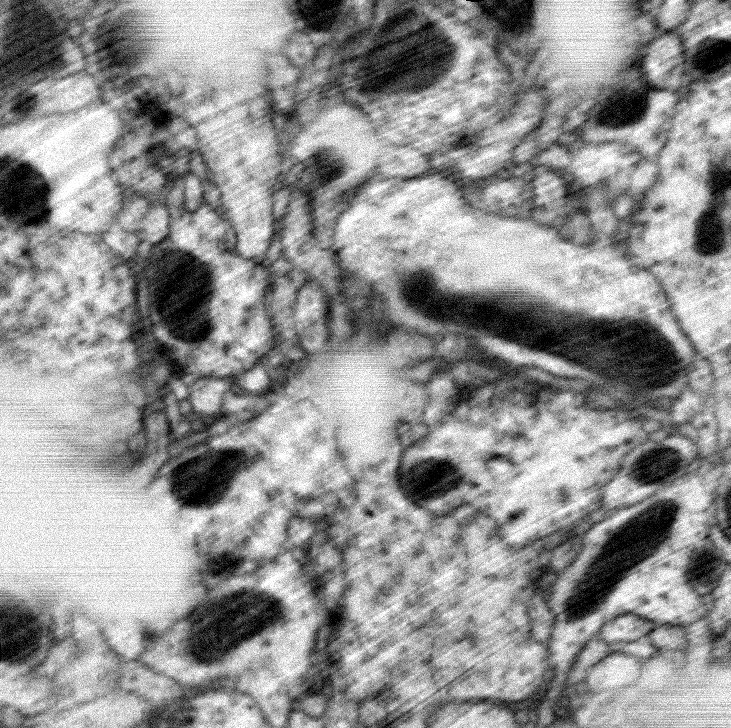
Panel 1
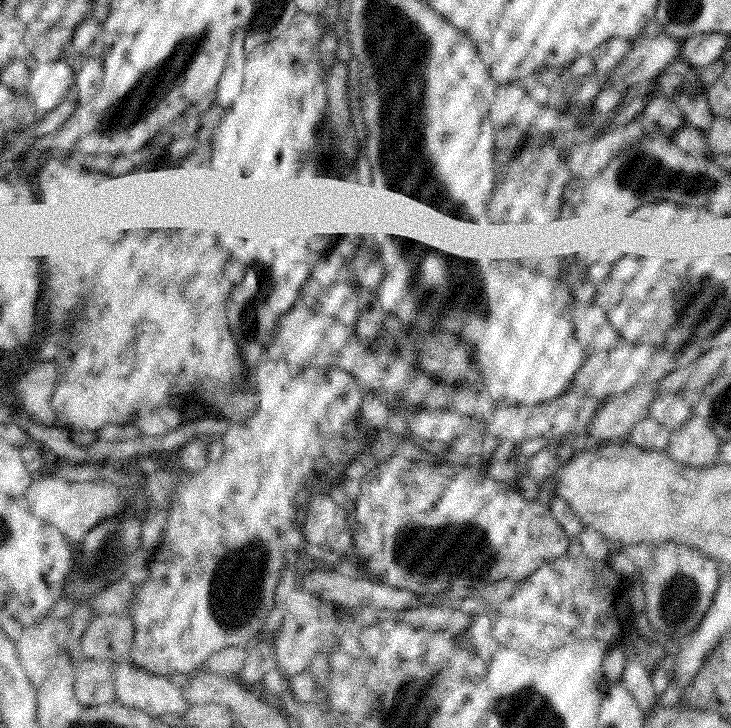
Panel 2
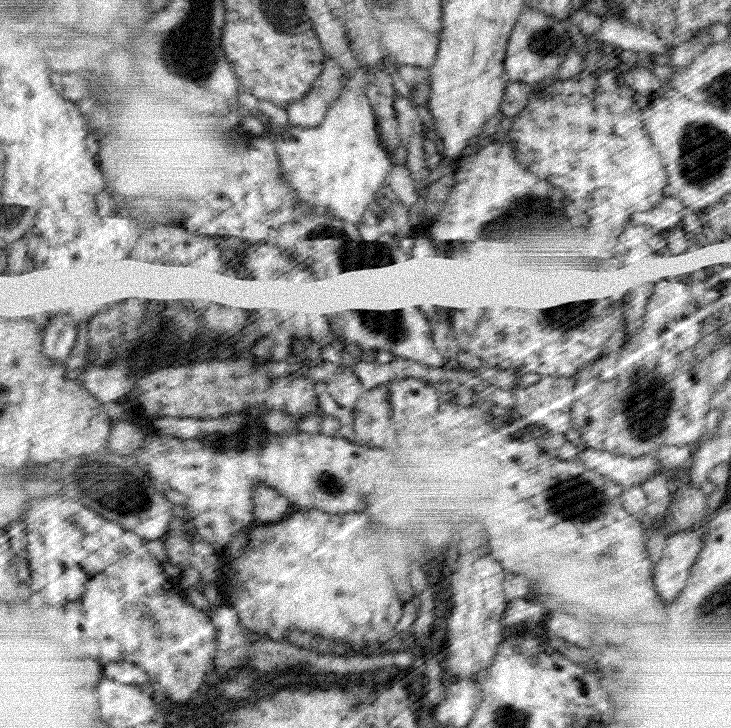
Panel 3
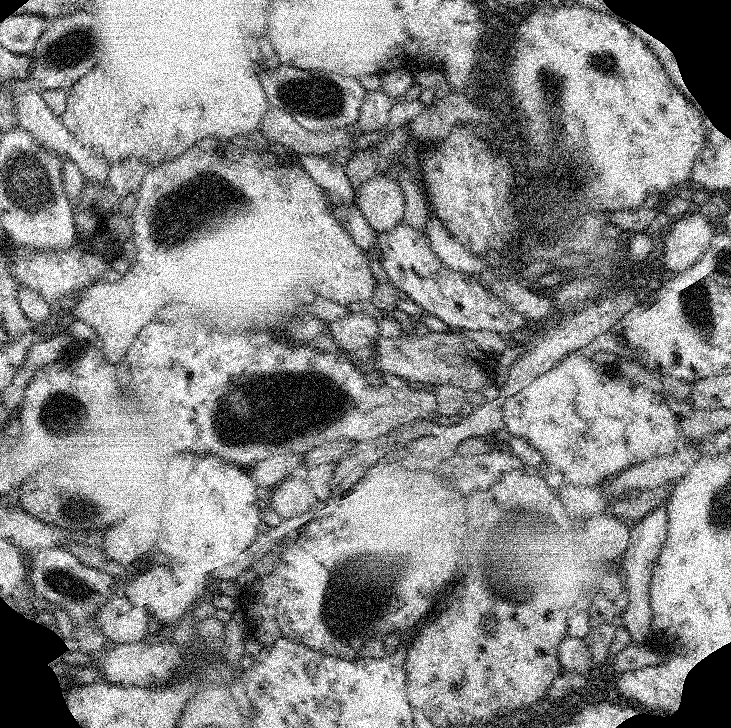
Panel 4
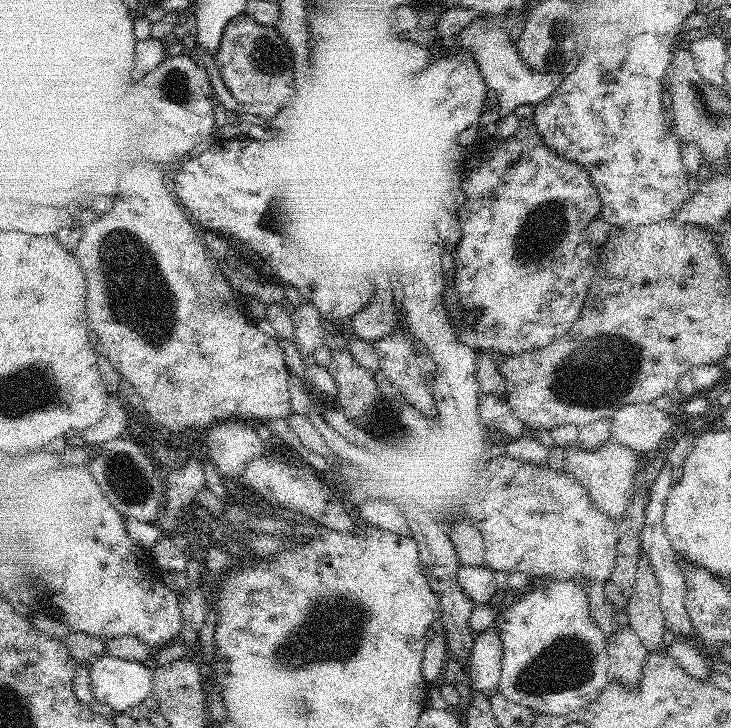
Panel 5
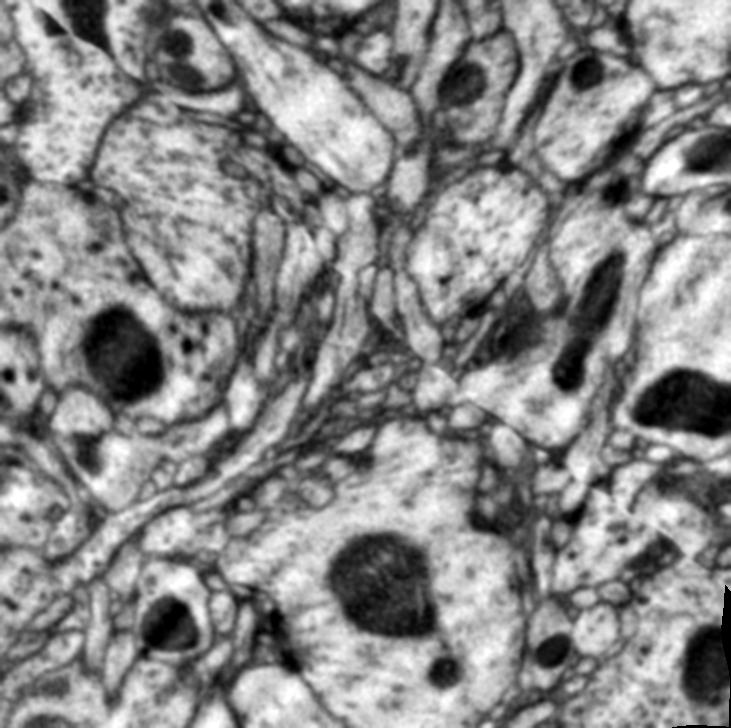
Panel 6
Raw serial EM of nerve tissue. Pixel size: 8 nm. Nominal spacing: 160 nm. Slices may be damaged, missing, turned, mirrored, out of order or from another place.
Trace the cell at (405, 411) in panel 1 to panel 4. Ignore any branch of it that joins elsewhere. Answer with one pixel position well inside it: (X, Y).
(359, 331)

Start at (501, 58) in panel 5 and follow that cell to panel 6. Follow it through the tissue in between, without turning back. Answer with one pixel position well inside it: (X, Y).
(227, 103)

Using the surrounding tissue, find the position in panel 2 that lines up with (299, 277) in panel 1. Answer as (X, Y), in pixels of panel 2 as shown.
(466, 427)

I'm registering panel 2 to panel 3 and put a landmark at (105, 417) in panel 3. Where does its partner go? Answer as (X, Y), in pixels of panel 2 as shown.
(336, 23)

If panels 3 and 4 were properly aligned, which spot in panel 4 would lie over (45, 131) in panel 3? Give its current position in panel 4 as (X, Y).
(55, 270)

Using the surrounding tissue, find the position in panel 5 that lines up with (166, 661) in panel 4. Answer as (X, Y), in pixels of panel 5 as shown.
(486, 54)

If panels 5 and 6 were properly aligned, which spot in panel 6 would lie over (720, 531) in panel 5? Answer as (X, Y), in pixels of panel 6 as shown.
(18, 541)

